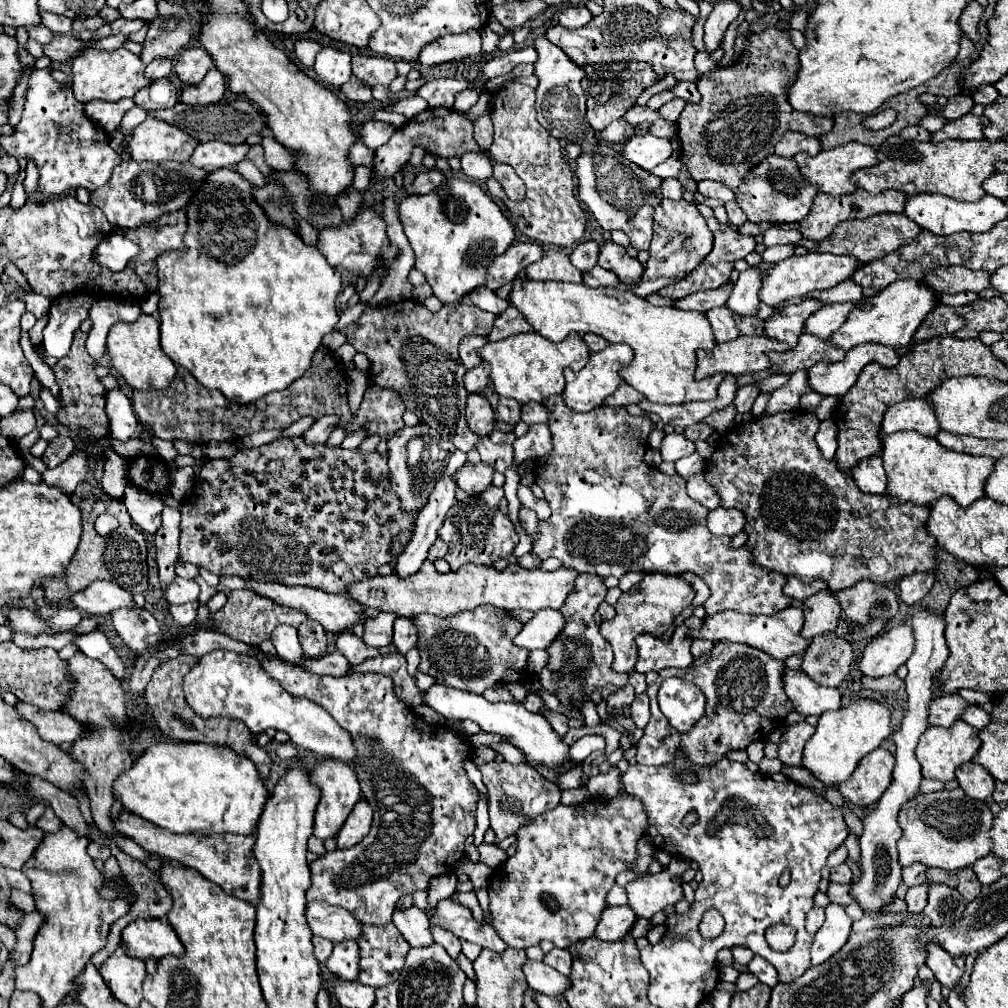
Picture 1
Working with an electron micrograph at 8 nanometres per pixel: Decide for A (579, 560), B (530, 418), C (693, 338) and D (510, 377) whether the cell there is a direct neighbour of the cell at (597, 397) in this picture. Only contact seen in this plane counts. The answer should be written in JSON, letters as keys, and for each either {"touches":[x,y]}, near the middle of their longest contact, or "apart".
{"A":{"touches":[574,409]},"B":"apart","C":{"touches":[633,357]},"D":{"touches":[574,370]}}

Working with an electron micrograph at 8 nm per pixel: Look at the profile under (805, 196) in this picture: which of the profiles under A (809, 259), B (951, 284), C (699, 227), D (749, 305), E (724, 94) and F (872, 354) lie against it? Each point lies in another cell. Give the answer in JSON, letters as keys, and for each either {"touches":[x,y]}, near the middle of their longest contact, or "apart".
{"A":"apart","B":"apart","C":"apart","D":"apart","E":{"touches":[751,169]},"F":"apart"}

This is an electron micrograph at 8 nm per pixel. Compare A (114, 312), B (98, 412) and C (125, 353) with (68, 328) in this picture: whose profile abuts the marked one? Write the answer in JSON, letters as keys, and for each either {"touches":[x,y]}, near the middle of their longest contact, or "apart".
{"A":{"touches":[89,307]},"B":{"touches":[70,345]},"C":"apart"}

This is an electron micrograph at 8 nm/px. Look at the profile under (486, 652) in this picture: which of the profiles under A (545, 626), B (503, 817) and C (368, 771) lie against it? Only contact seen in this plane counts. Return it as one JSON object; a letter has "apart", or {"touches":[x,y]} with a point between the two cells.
{"A":{"touches":[518,644]},"B":"apart","C":"apart"}

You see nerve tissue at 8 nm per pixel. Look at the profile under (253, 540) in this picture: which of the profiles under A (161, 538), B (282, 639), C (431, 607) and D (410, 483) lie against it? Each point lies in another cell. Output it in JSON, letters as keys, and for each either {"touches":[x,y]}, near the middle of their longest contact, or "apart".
{"A":{"touches":[179,534]},"B":"apart","C":{"touches":[360,581]},"D":{"touches":[394,489]}}

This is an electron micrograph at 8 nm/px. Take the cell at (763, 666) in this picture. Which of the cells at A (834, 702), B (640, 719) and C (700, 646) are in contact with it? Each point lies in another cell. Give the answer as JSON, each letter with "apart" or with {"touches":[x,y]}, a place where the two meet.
{"A":{"touches":[785,690]},"B":{"touches":[649,709]},"C":{"touches":[705,653]}}

